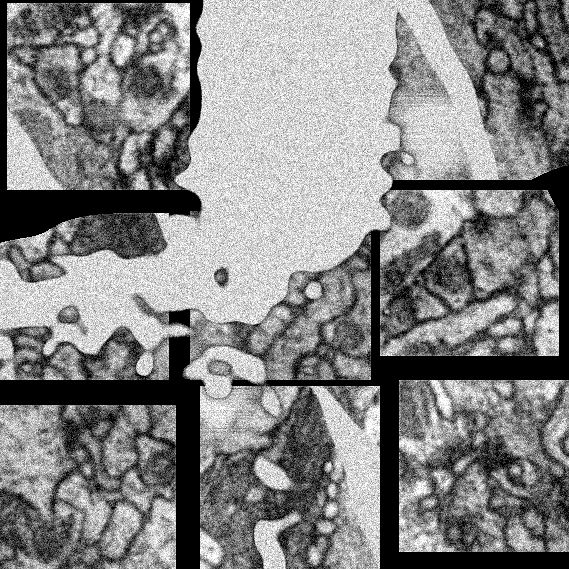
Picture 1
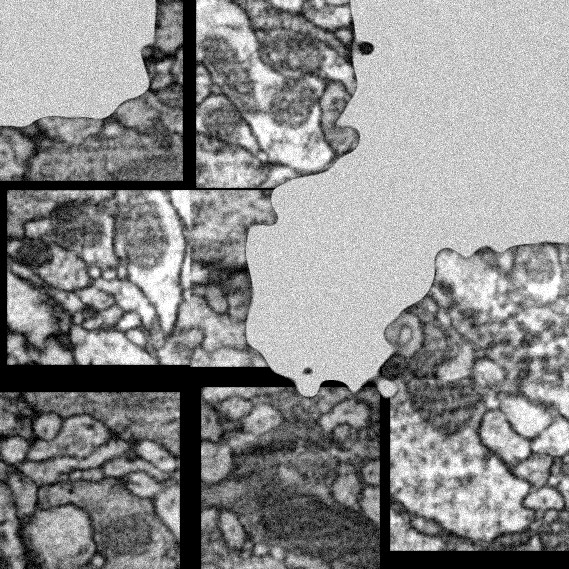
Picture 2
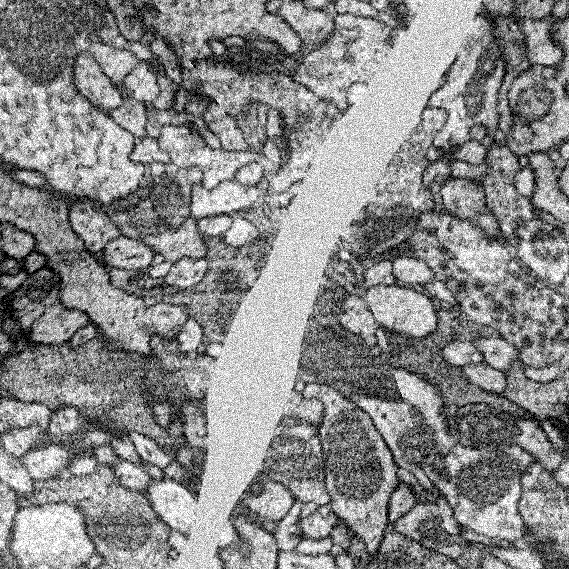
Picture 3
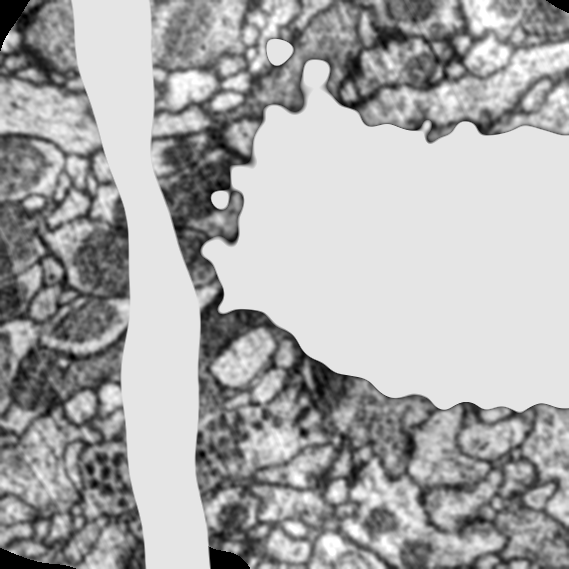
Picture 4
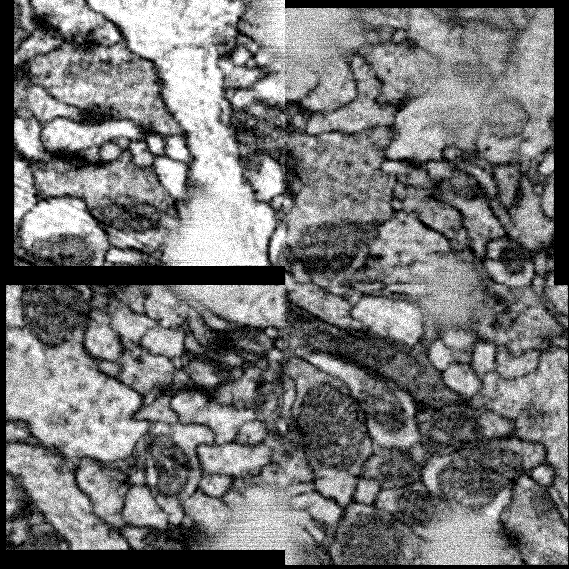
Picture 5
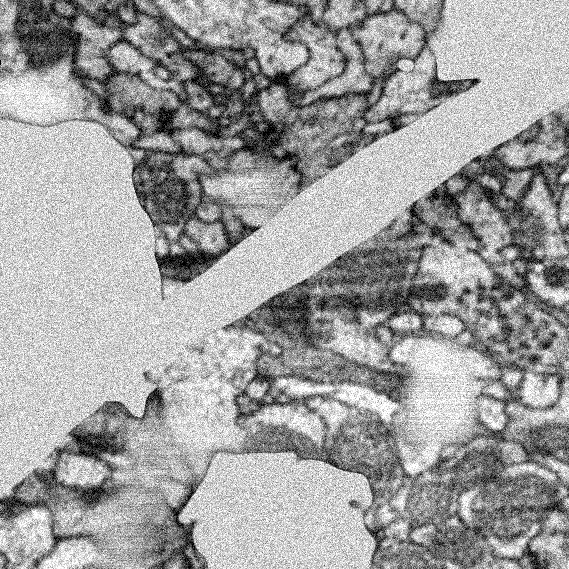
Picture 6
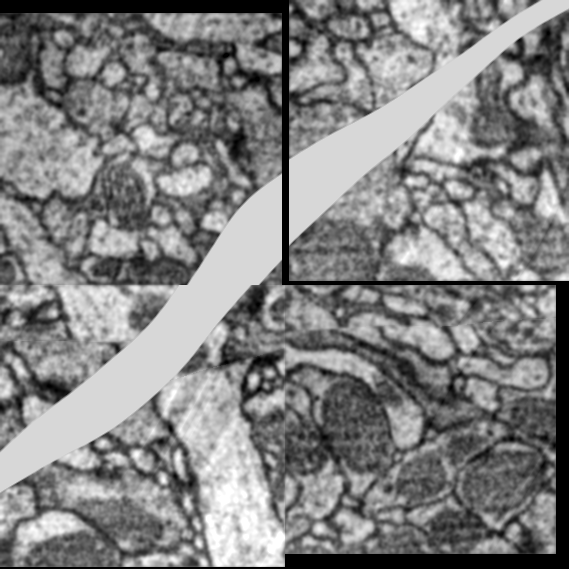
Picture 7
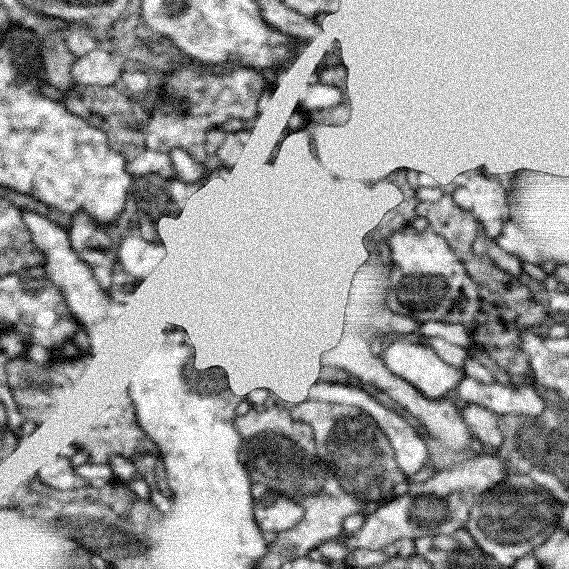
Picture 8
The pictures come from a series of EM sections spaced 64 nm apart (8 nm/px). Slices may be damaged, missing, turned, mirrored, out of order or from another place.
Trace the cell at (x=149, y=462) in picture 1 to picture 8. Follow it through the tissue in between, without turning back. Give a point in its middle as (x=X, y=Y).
(x=167, y=207)

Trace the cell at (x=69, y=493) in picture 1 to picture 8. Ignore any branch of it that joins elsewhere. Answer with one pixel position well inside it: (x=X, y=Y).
(x=136, y=82)

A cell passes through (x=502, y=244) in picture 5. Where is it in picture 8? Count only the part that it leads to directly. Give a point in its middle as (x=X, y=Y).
(x=512, y=238)

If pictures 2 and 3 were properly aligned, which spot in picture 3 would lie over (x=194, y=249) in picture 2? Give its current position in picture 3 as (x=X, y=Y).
(x=176, y=74)

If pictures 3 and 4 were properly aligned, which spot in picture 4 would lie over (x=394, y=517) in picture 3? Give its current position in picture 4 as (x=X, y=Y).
(x=50, y=267)

